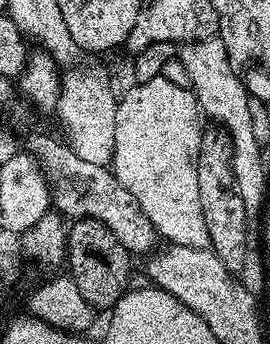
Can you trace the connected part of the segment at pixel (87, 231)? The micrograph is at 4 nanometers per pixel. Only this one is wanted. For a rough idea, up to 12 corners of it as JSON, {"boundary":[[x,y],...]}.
{"boundary":[[101,219],[67,230],[65,265],[96,311],[128,292],[133,254]]}

